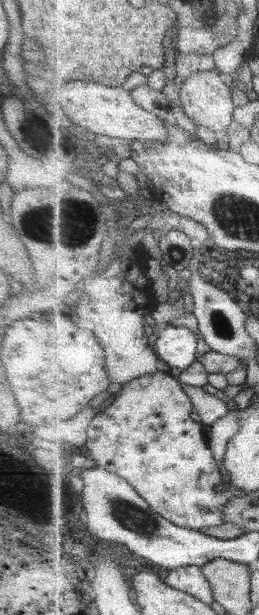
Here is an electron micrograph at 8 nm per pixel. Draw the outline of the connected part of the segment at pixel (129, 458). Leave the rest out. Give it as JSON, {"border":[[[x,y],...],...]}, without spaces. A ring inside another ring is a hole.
{"border":[[[161,370],[129,381],[122,385],[122,389],[118,393],[116,399],[102,413],[94,415],[94,417],[85,417],[83,422],[78,426],[80,457],[89,463],[98,465],[126,479],[126,481],[138,491],[140,496],[152,506],[152,509],[156,510],[156,513],[160,513],[160,515],[164,516],[164,518],[170,520],[172,523],[184,526],[188,529],[201,531],[204,529],[211,529],[212,527],[218,527],[218,525],[222,525],[225,522],[224,511],[226,511],[228,501],[237,493],[232,490],[224,492],[216,491],[218,485],[227,483],[227,474],[225,471],[220,470],[220,466],[218,462],[216,462],[215,454],[210,445],[210,438],[206,436],[206,431],[204,431],[204,423],[202,421],[194,421],[191,412],[195,412],[191,398],[186,390],[182,389],[180,381],[178,382],[178,379],[174,379],[174,377],[167,374],[166,371]]]}

